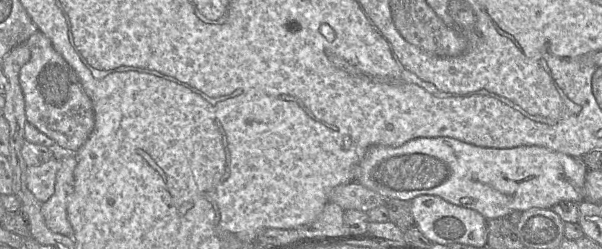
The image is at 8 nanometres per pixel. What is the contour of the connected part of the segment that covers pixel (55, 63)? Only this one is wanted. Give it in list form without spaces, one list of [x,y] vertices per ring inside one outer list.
[[[37,31],[26,40],[26,44],[31,51],[31,58],[21,67],[19,73],[26,120],[53,139],[58,149],[77,152],[94,129],[95,114],[92,101],[76,72],[54,49],[47,36]]]

